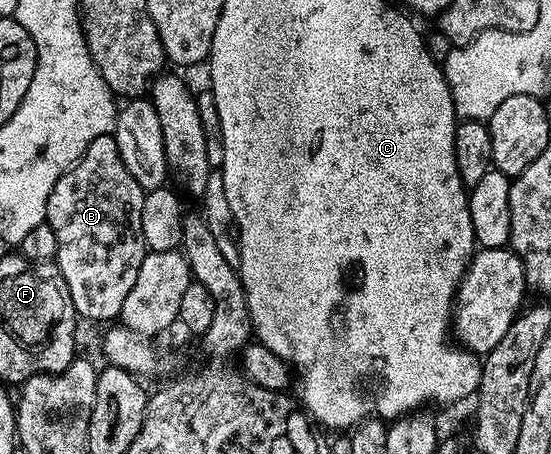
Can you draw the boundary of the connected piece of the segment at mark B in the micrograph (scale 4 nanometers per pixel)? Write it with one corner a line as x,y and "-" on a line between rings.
114,133
97,136
97,140
85,148
79,161
57,180
49,196
46,222
57,236
54,265
58,266
65,284
69,284
69,296
80,319
111,324
119,318
125,296
129,296
129,288
133,288
133,280
137,280
137,272
141,272
141,264
149,253
141,230
144,195
141,184
133,180
129,168
125,168
125,160
121,160

